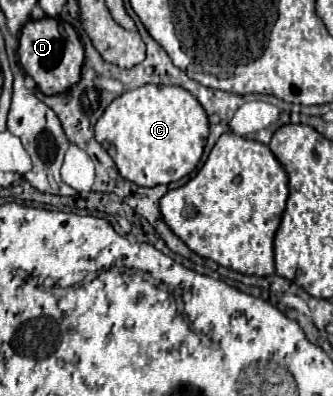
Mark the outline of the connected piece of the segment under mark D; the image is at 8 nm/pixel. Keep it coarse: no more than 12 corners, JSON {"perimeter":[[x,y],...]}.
{"perimeter":[[28,20],[20,66],[46,96],[80,80],[84,48],[62,20]]}

